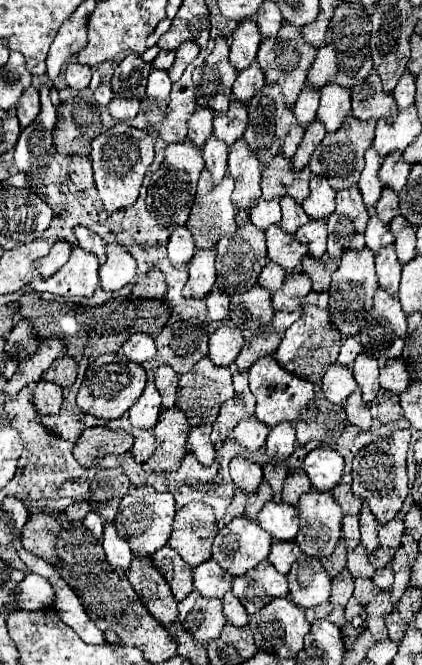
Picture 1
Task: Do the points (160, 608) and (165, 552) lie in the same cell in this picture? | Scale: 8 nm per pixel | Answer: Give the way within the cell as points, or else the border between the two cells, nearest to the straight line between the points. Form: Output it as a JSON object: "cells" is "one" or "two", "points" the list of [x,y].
{"cells":"two","points":[[151,558],[154,567],[160,572],[160,575],[162,577],[165,577],[165,580],[171,587],[174,597],[179,602]]}

